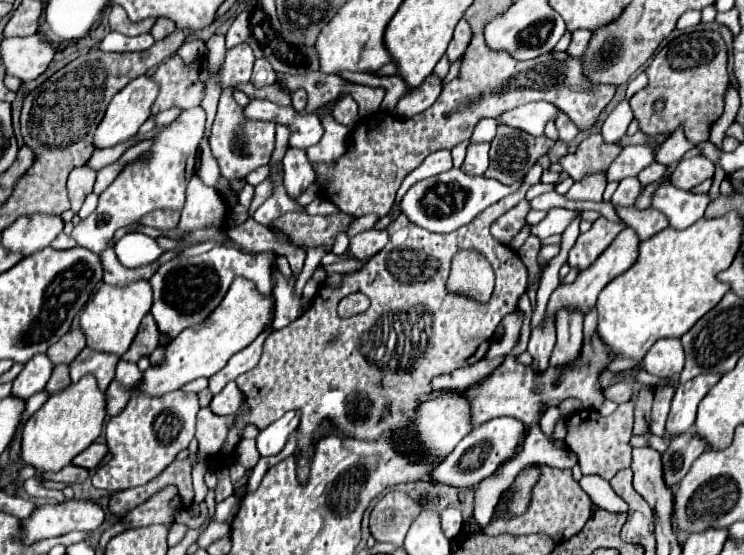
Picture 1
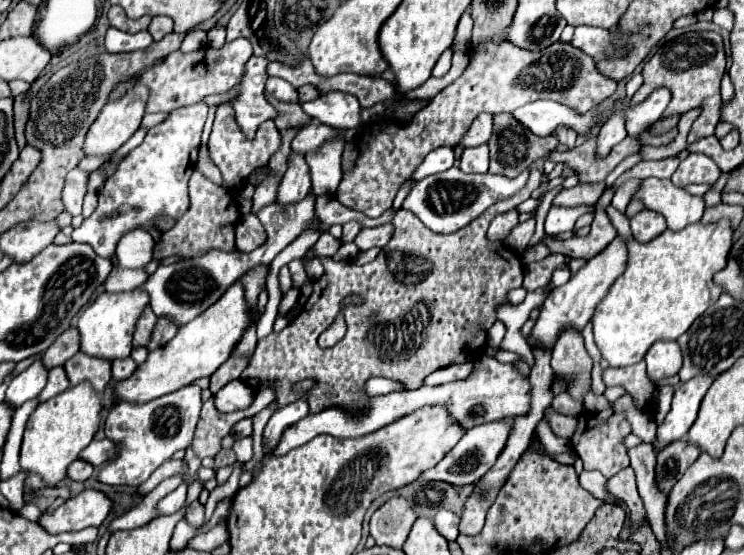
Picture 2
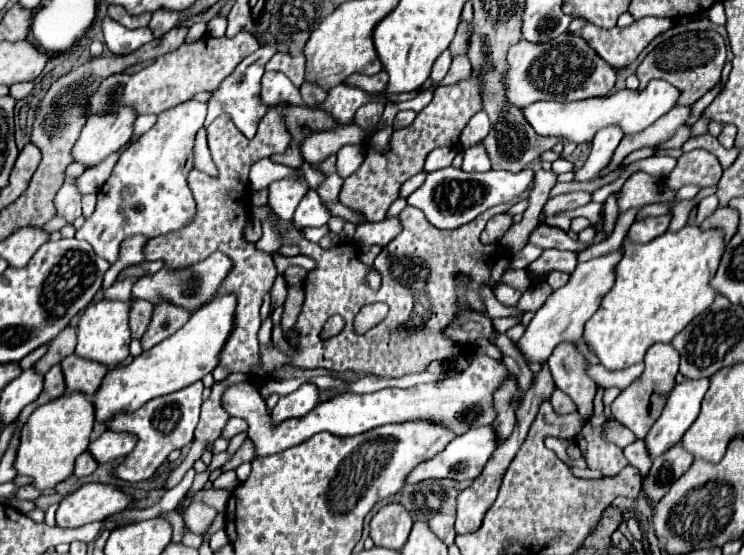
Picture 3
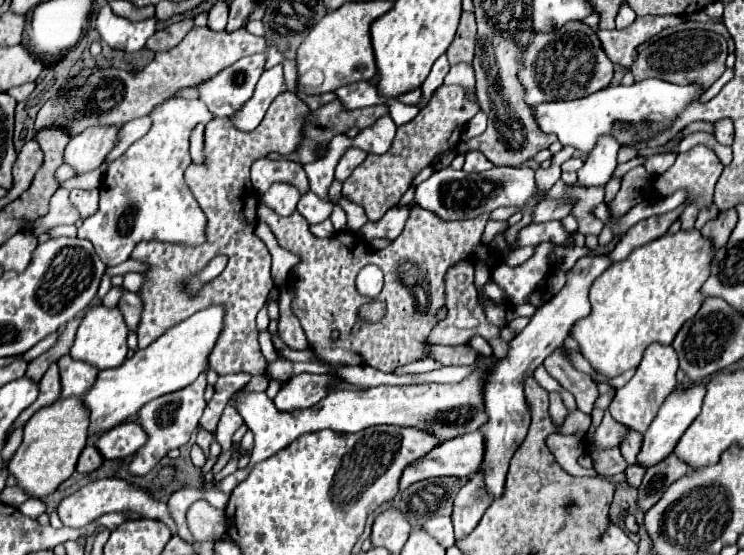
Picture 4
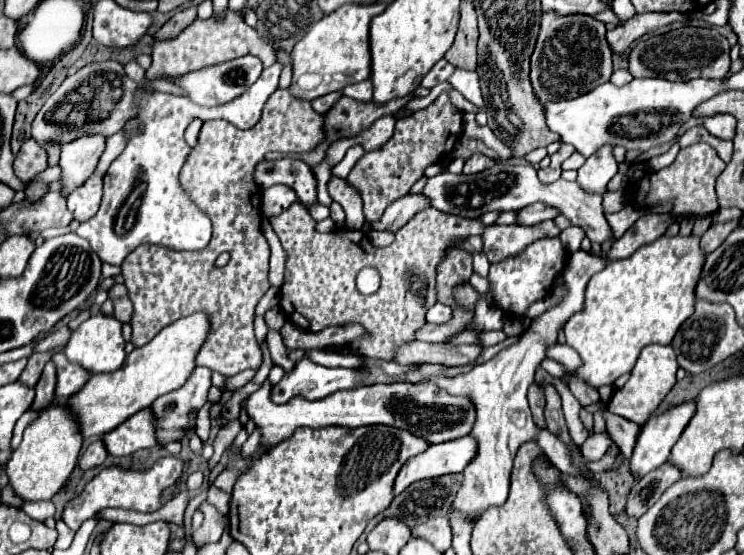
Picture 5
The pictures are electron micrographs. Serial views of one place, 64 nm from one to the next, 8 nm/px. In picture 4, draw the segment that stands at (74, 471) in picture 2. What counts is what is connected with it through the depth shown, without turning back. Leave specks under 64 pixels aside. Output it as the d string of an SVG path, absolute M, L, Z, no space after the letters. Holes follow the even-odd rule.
M86 446L86 448L82 450L82 454L80 454L80 458L78 458L76 470L82 472L82 474L88 474L88 472L96 470L102 462L104 462L104 458L102 458L100 450L98 450L96 446Z

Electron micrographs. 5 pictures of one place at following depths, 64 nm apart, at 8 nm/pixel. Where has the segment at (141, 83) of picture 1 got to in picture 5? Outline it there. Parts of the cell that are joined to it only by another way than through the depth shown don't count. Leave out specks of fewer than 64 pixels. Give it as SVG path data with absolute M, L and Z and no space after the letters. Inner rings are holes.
M84 136L84 140L74 140L62 146L60 168L62 168L62 194L68 198L76 188L80 188L96 168L96 160L104 150L104 136Z

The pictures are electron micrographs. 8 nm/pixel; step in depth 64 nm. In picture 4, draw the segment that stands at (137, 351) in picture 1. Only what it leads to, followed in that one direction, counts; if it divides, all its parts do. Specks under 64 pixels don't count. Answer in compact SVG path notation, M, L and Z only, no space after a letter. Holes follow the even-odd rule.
M128 290L122 292L120 302L118 302L118 310L124 316L124 322L130 330L136 330L136 324L140 320L140 298Z

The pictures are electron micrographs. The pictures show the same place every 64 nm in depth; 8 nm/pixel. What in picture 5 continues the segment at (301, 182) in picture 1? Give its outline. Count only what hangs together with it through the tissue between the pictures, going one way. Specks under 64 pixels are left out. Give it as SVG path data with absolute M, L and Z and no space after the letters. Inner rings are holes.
M272 186L262 190L262 212L266 218L278 216L282 214L294 200L296 200L296 192L292 192L292 188L288 186Z

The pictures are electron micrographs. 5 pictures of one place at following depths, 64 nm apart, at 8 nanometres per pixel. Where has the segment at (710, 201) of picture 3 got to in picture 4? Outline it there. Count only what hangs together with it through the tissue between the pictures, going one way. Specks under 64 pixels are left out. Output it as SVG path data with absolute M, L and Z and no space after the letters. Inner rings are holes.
M712 206L712 208L704 208L704 210L700 210L698 212L698 218L696 218L696 230L700 230L706 222L710 222L716 214L718 214L720 210L716 208L716 206Z

